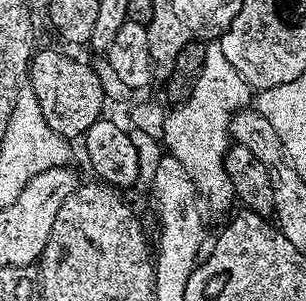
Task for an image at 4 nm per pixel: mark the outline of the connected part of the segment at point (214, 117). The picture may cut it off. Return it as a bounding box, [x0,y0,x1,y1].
[163,43,251,214]

